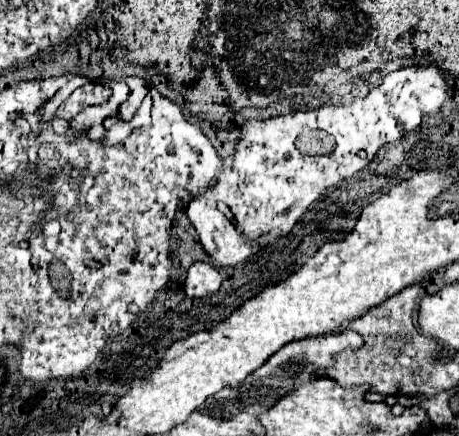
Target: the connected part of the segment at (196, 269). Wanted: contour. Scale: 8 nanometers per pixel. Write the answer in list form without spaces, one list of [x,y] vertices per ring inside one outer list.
[[[193,263],[185,279],[185,295],[189,299],[201,299],[207,293],[215,293],[221,287],[221,273],[209,263]]]

